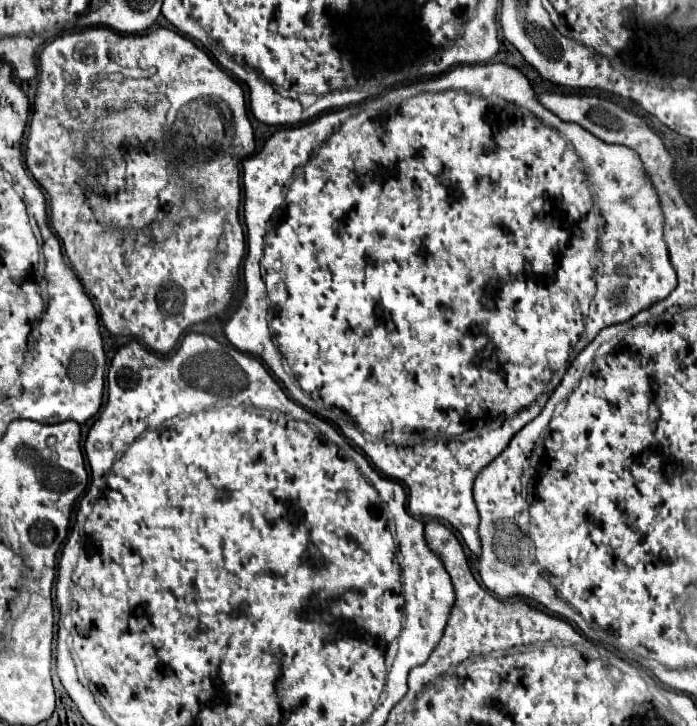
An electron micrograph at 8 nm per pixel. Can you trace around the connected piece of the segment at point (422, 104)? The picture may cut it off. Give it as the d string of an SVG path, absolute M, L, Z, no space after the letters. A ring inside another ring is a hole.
M504 63L458 65L438 78L394 88L386 92L386 98L382 94L378 98L366 100L364 106L328 112L300 126L278 130L266 140L260 152L242 160L244 222L248 226L244 294L238 302L238 308L226 318L222 328L230 344L266 362L266 366L276 374L278 380L284 382L286 390L296 402L317 415L328 418L339 429L345 423L345 418L348 424L356 426L348 428L348 438L364 450L370 462L384 476L394 478L408 488L410 514L416 518L426 516L448 522L462 534L470 552L480 558L480 516L472 498L472 484L478 472L508 446L512 436L522 426L526 426L542 412L542 406L560 384L572 358L582 348L586 348L602 328L626 322L640 310L646 310L648 306L666 298L676 288L676 272L670 264L662 234L664 214L660 200L656 188L646 176L638 154L626 146L606 144L578 124L562 122L556 114L552 114L538 102L538 96L532 90L528 78L518 68ZM284 192L288 192L286 216L280 217L282 221L277 221L274 228L267 229L266 232L268 220L284 202Z

